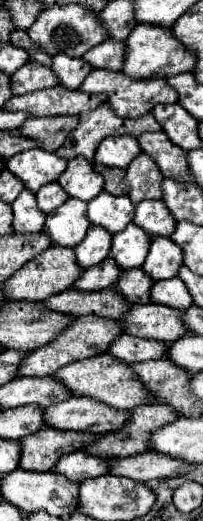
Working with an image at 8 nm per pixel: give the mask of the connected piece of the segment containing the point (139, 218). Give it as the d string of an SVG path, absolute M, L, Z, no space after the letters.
M163 200L139 202L133 222L141 226L149 236L171 236L177 226L177 220L171 218Z

